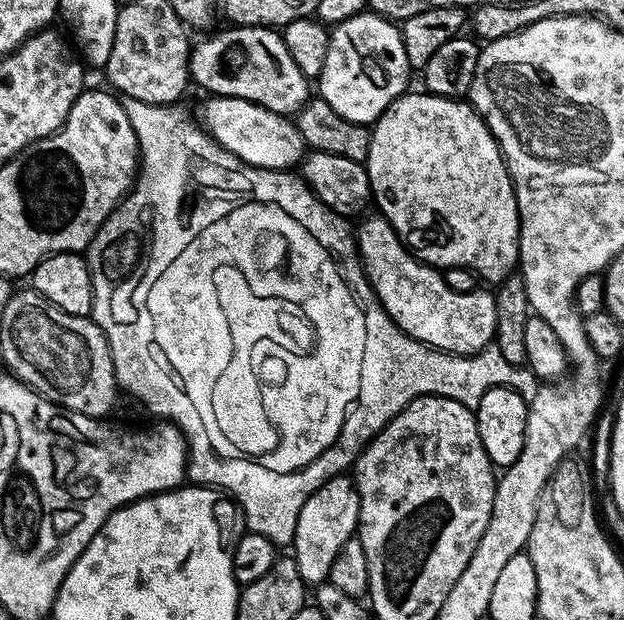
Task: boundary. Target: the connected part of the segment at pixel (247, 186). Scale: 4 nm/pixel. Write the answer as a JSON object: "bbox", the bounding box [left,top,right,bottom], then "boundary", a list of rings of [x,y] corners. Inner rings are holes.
{"bbox":[84,96,540,546],"boundary":[[[122,96],[121,102],[138,139],[140,171],[132,190],[126,193],[114,213],[103,222],[84,253],[84,259],[90,266],[90,281],[94,291],[92,319],[106,335],[119,389],[125,395],[127,392],[135,396],[148,411],[158,415],[155,417],[174,424],[182,431],[188,449],[189,479],[195,485],[209,486],[233,497],[242,509],[242,517],[246,519],[249,531],[264,534],[264,538],[268,538],[275,546],[293,545],[296,518],[300,518],[304,502],[308,502],[308,498],[312,498],[312,494],[316,494],[324,482],[349,473],[358,455],[370,445],[376,434],[380,434],[380,430],[384,430],[384,426],[388,426],[388,422],[392,422],[392,418],[396,418],[396,414],[403,412],[416,398],[431,395],[430,372],[434,375],[433,391],[437,395],[452,398],[471,410],[477,409],[480,398],[484,398],[484,394],[493,388],[511,388],[527,402],[536,398],[540,387],[538,377],[529,367],[518,367],[508,362],[495,346],[481,348],[469,356],[459,356],[432,351],[427,344],[421,344],[416,338],[404,334],[404,330],[400,330],[400,326],[392,322],[390,315],[382,309],[377,294],[366,286],[366,274],[358,258],[356,232],[352,224],[350,228],[351,221],[324,206],[324,202],[318,200],[301,175],[290,170],[257,168],[237,160],[231,152],[225,152],[207,134],[201,123],[195,117],[193,120],[182,106],[149,104],[131,96]],[[154,228],[190,228],[190,232],[178,232],[178,240],[174,240],[174,244],[166,244],[162,252],[154,252]],[[357,396],[354,409],[346,416],[346,407]]]}

